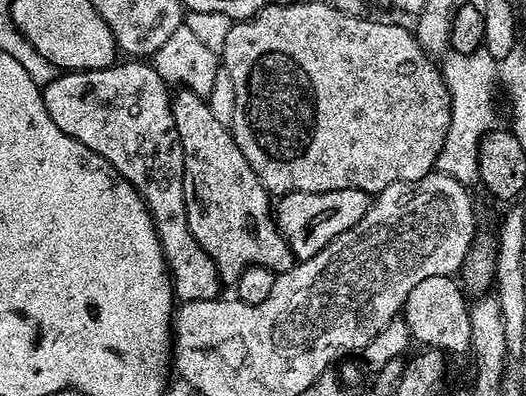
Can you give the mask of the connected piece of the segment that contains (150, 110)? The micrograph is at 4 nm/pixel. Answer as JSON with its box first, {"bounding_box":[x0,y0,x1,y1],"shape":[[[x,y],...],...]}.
{"bounding_box":[44,59,223,302],"shape":[[[141,59],[123,61],[111,64],[106,69],[62,72],[50,85],[44,86],[47,115],[51,115],[54,129],[66,137],[74,137],[78,145],[91,147],[92,153],[105,157],[110,169],[119,171],[123,179],[136,187],[137,193],[145,201],[145,208],[153,216],[155,231],[169,268],[169,278],[173,281],[174,298],[178,302],[214,300],[220,294],[217,292],[223,289],[221,277],[217,274],[211,255],[207,255],[207,251],[195,243],[195,235],[191,235],[191,227],[187,227],[187,207],[183,199],[185,156],[173,118],[170,86],[157,74],[152,64]]]}

